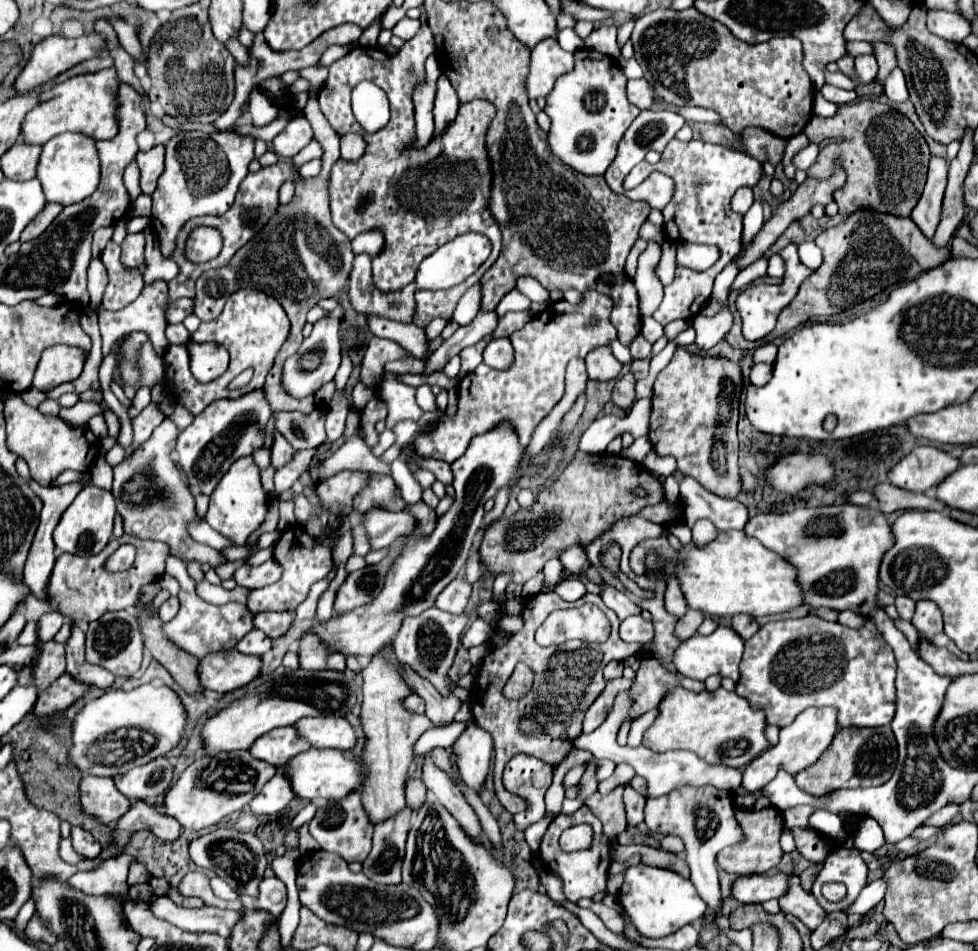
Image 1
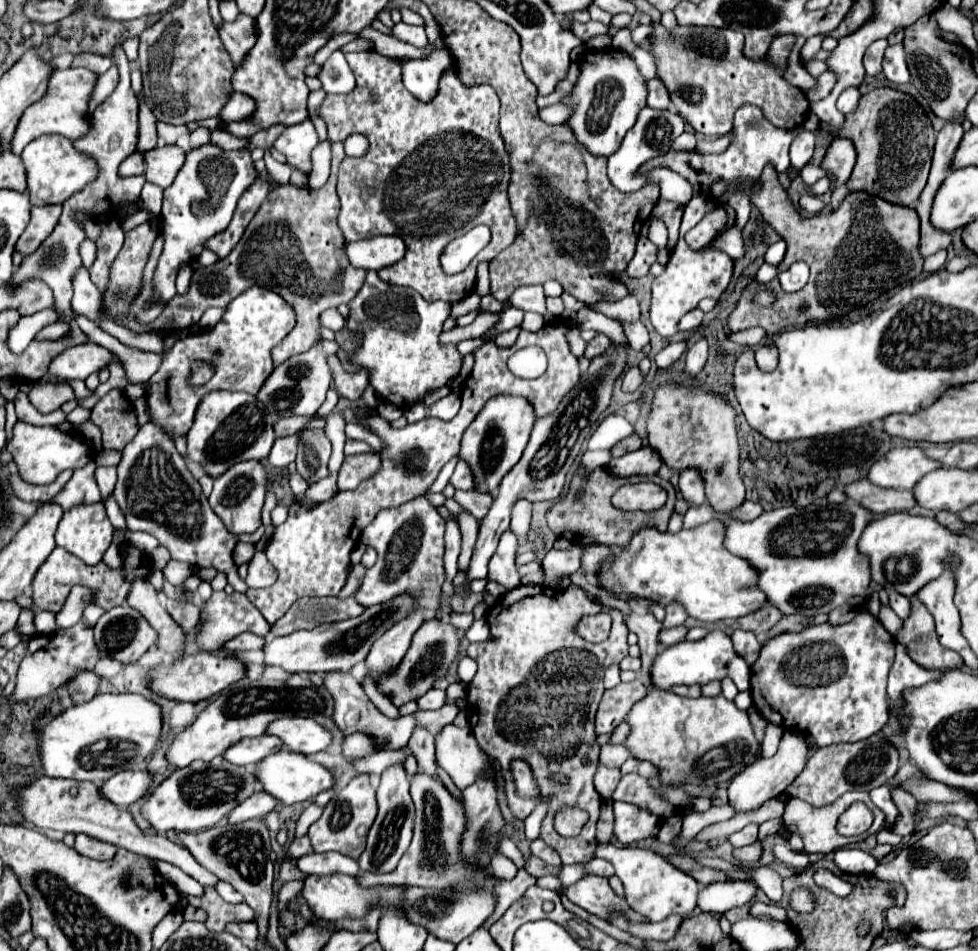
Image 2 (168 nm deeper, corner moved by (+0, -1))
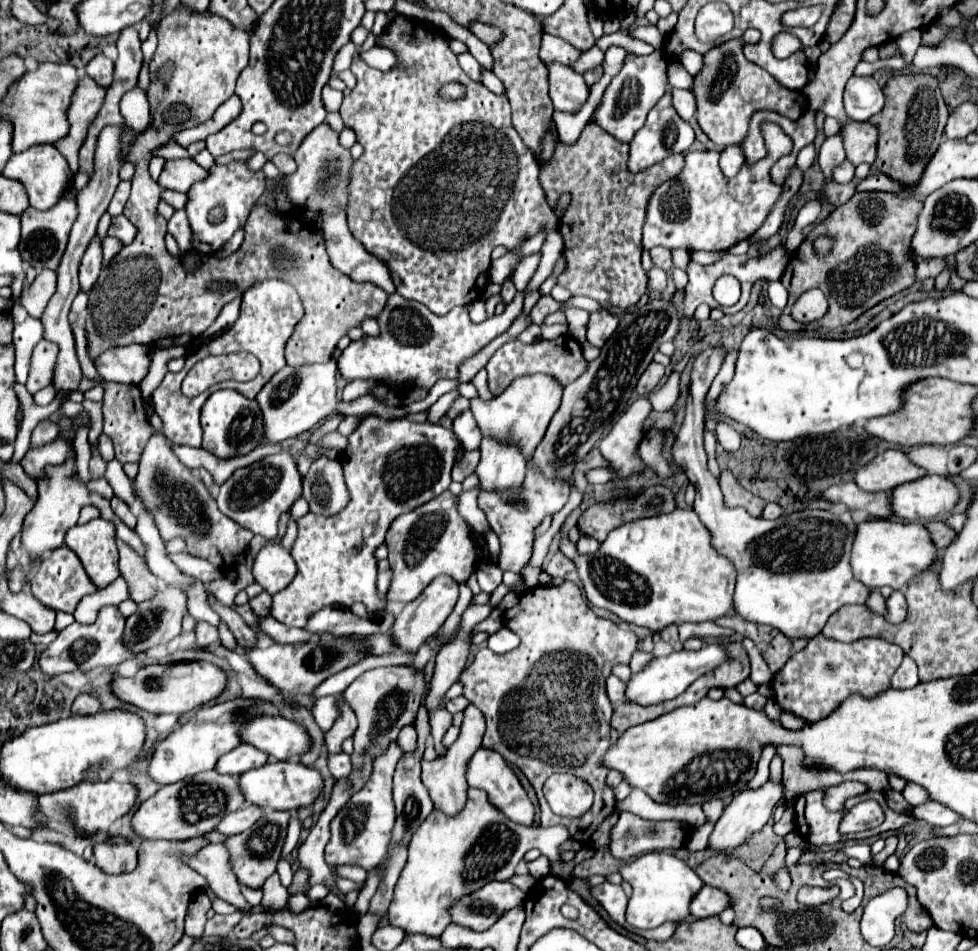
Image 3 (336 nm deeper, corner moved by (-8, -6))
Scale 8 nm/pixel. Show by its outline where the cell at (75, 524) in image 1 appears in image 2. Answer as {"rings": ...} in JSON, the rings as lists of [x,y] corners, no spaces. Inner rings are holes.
{"rings":[[[102,503],[80,505],[64,513],[56,529],[56,545],[68,549],[86,565],[98,565],[112,543],[114,527]]]}

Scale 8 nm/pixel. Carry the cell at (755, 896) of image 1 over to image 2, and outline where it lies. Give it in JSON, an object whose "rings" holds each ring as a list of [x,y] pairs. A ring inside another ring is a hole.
{"rings":[[[726,881],[710,883],[698,891],[698,907],[704,913],[726,913],[732,907],[740,907],[752,901],[756,885],[752,881]]]}

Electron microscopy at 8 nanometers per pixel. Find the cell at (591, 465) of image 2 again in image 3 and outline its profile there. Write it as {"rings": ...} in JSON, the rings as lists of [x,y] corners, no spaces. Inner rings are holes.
{"rings":[[[576,508],[567,517],[561,527],[562,539],[558,550],[566,554],[570,560],[576,562],[580,570],[580,578],[584,584],[584,592],[588,600],[594,606],[606,608],[620,616],[624,622],[632,622],[636,626],[646,626],[652,631],[642,640],[642,649],[645,652],[652,652],[654,643],[652,637],[668,624],[682,624],[682,622],[716,622],[722,616],[730,616],[734,612],[734,584],[736,584],[736,568],[734,564],[716,552],[712,546],[710,532],[702,526],[700,518],[694,510],[674,510],[672,514],[656,514],[652,518],[634,520],[630,524],[614,528],[600,550],[594,556],[578,556],[576,544],[570,542],[568,532],[576,526],[582,510]]]}

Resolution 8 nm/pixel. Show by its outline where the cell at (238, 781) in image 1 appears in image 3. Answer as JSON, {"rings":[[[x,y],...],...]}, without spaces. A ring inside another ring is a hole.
{"rings":[[[208,770],[184,778],[180,782],[162,786],[152,798],[140,804],[140,808],[134,814],[132,826],[142,838],[152,840],[190,840],[194,836],[204,836],[218,826],[218,820],[246,804],[238,780],[240,776],[218,774],[216,770]]]}

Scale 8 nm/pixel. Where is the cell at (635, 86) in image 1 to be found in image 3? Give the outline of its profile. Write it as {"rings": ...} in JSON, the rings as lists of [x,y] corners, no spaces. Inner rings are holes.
{"rings":[[[672,88],[672,106],[682,120],[692,120],[694,118],[694,112],[696,112],[694,94],[690,90]]]}

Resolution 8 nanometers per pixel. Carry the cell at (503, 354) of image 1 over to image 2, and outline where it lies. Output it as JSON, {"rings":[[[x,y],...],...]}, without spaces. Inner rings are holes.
{"rings":[[[516,327],[514,331],[504,331],[502,335],[498,335],[496,339],[494,339],[494,343],[496,345],[500,345],[500,347],[510,347],[516,339],[518,339],[518,333],[520,333],[520,329]]]}

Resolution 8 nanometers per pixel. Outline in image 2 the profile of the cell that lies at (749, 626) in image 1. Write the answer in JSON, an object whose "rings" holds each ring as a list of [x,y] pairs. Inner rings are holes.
{"rings":[[[734,631],[732,633],[732,643],[734,643],[734,651],[752,667],[754,659],[758,659],[758,651],[762,649],[762,645],[758,643],[756,635],[750,631]]]}

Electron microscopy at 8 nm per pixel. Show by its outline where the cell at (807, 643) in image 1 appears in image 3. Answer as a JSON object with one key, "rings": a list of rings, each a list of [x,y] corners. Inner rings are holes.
{"rings":[[[818,634],[804,650],[796,652],[780,672],[772,676],[772,696],[784,712],[792,712],[812,724],[830,716],[852,694],[872,698],[878,692],[888,690],[892,674],[900,666],[902,658],[902,648],[882,638],[860,638],[846,644]]]}

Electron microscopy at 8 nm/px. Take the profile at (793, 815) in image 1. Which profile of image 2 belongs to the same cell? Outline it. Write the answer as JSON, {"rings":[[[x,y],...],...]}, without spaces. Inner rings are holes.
{"rings":[[[850,791],[850,793],[842,795],[836,803],[832,803],[832,805],[828,805],[828,807],[814,807],[814,805],[810,805],[810,803],[798,799],[798,797],[790,797],[790,799],[786,801],[784,825],[786,825],[786,829],[788,829],[790,833],[798,833],[798,835],[804,839],[804,851],[806,851],[806,853],[832,853],[832,851],[836,851],[836,849],[840,849],[840,847],[844,847],[844,845],[862,841],[862,839],[866,839],[868,835],[880,831],[882,825],[884,825],[884,821],[886,821],[884,815],[882,815],[882,811],[876,809],[876,813],[874,813],[874,823],[872,823],[872,827],[870,827],[868,831],[864,831],[862,835],[856,835],[856,837],[842,837],[842,835],[836,831],[836,821],[838,821],[838,817],[840,817],[854,801],[870,801],[870,795],[868,795],[868,793],[862,793],[862,791]]]}

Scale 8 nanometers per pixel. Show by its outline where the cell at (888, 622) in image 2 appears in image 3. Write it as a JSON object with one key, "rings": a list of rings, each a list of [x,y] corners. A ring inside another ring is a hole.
{"rings":[[[872,590],[868,600],[866,600],[866,606],[870,606],[870,610],[878,612],[878,614],[888,614],[888,608],[886,608],[886,598],[878,592],[878,590]]]}

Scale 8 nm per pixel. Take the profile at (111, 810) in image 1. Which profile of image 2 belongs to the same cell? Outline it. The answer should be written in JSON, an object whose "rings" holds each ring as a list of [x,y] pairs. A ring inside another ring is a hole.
{"rings":[[[36,777],[30,781],[30,785],[18,789],[14,787],[10,791],[18,813],[22,819],[36,829],[44,831],[58,831],[58,833],[84,833],[96,841],[106,841],[116,847],[124,847],[128,851],[134,851],[136,855],[146,855],[152,859],[168,861],[176,867],[180,867],[184,873],[194,877],[204,887],[216,887],[220,881],[216,875],[208,873],[196,859],[190,855],[186,847],[180,843],[164,837],[164,835],[146,835],[138,829],[132,815],[126,809],[114,807],[110,801],[106,801],[102,795],[98,795],[98,785],[90,781],[74,781],[74,779],[50,779],[50,777]]]}

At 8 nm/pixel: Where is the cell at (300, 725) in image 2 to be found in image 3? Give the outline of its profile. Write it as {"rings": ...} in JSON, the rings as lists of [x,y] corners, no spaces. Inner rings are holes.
{"rings":[[[260,716],[258,720],[250,720],[242,730],[242,740],[262,748],[276,760],[298,760],[312,750],[308,732],[300,724],[282,716]]]}

